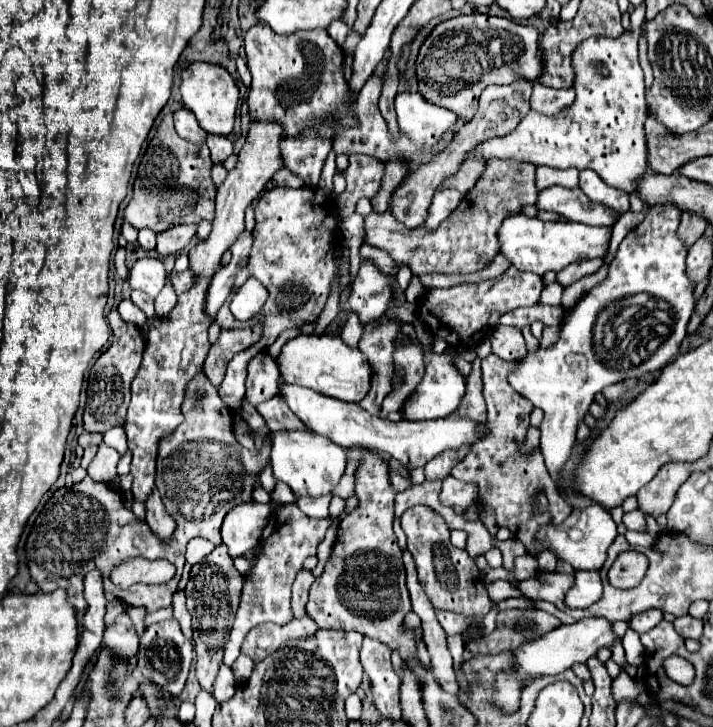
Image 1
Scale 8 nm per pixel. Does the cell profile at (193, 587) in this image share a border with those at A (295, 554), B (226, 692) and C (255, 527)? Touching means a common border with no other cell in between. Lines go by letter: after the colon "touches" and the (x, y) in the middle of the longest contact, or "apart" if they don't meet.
A: touches (233, 621)
B: touches (215, 677)
C: touches (227, 551)

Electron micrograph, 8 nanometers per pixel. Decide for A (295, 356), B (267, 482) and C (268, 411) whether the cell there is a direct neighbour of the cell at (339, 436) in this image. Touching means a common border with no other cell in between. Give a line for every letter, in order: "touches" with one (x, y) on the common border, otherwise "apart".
A: touches (321, 393)
B: apart
C: touches (291, 411)

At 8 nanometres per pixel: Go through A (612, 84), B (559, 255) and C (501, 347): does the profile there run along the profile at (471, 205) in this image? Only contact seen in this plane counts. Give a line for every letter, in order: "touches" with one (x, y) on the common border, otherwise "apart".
A: touches (512, 158)
B: touches (500, 228)
C: apart

